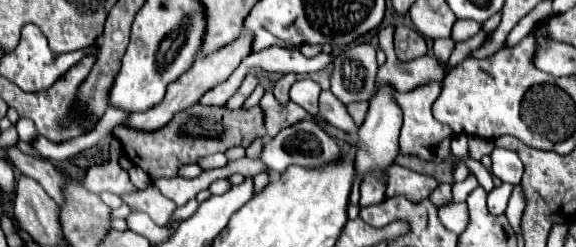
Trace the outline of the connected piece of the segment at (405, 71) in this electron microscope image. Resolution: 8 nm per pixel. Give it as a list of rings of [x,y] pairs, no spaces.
[[[393,26],[381,28],[379,32],[379,44],[383,48],[383,52],[387,54],[387,62],[383,66],[379,66],[377,70],[377,86],[375,86],[375,94],[379,92],[379,86],[389,84],[395,92],[409,92],[413,88],[417,88],[417,84],[427,84],[431,80],[439,80],[443,76],[443,64],[437,58],[417,58],[411,62],[401,62],[397,60],[395,52],[393,52]]]

